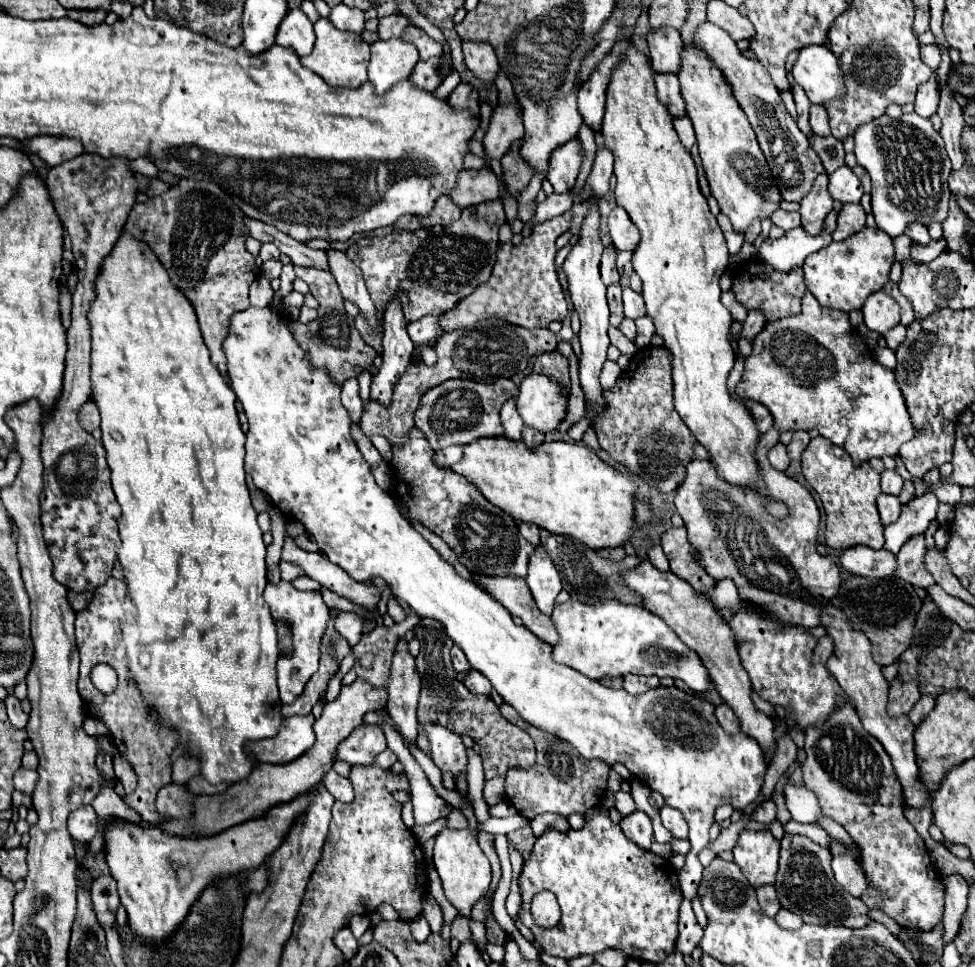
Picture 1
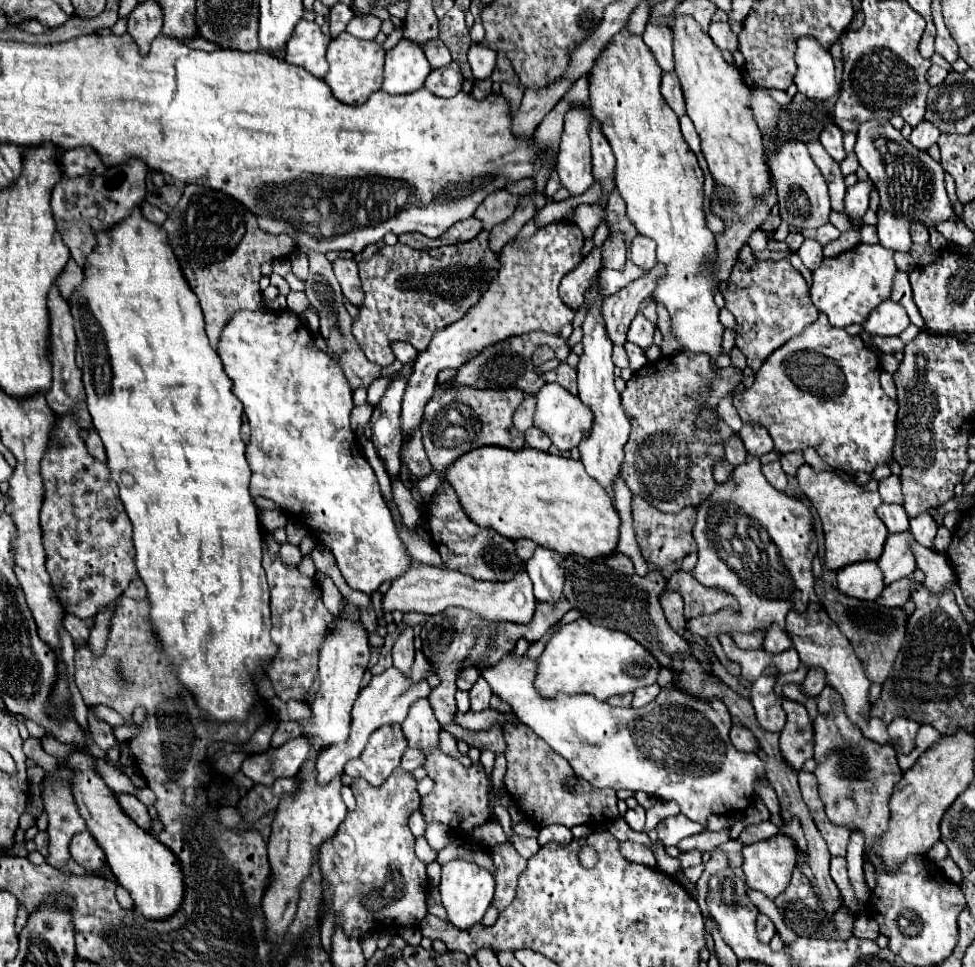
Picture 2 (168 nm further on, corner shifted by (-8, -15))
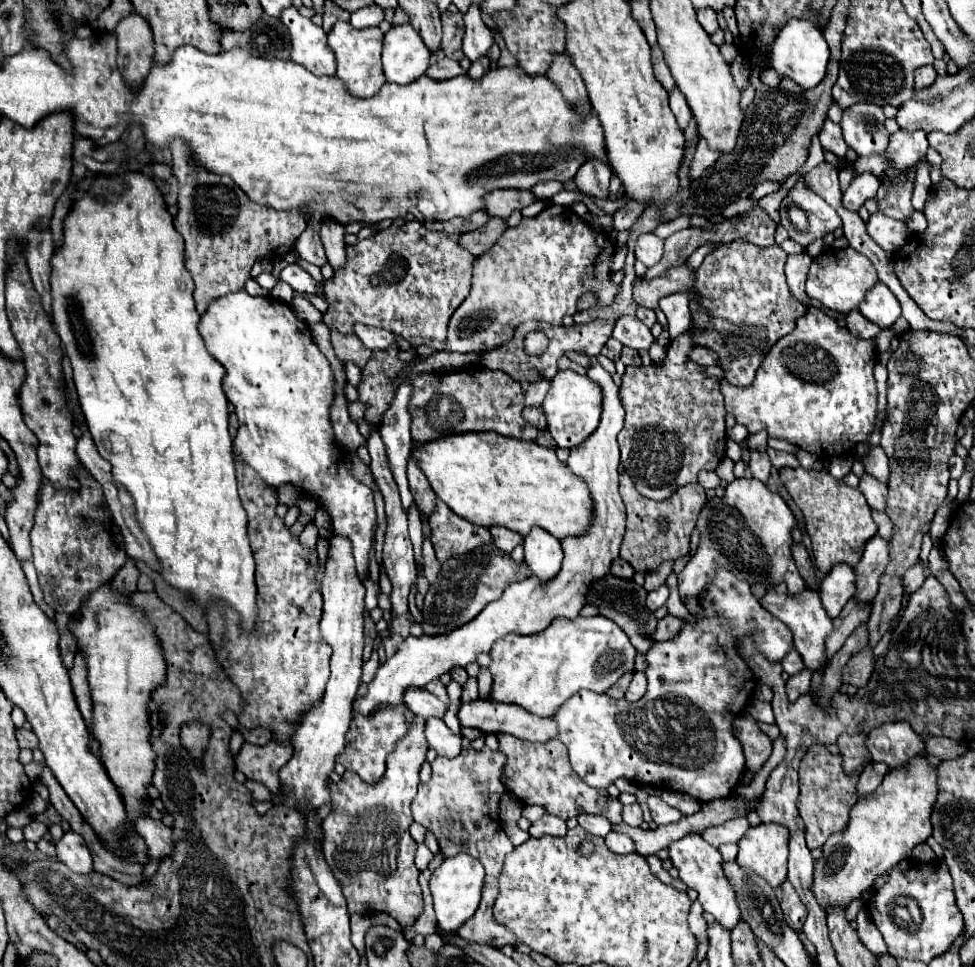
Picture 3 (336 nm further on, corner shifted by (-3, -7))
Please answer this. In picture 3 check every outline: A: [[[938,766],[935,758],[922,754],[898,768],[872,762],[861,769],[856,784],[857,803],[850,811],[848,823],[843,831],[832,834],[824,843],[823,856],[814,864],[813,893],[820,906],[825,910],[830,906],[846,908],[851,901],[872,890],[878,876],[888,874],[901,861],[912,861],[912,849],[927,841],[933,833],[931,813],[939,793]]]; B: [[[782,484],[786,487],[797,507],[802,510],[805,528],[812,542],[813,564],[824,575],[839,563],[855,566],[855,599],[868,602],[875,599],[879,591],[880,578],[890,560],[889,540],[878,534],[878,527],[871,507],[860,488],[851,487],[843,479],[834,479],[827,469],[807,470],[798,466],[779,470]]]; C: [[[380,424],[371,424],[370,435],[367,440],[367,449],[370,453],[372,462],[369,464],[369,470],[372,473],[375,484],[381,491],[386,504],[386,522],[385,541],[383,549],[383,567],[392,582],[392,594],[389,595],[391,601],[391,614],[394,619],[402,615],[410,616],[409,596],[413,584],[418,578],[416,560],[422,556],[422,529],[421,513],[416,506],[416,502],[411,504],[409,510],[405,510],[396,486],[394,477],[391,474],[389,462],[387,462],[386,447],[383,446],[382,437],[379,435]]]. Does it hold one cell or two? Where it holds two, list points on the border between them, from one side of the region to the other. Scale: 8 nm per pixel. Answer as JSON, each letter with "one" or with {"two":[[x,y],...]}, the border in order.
{"A":{"two":[[891,768],[872,792],[857,798]]},"B":{"two":[[876,535],[872,536],[865,543],[861,558],[854,565]]},"C":{"two":[[407,510],[407,531],[412,549],[417,557]]}}

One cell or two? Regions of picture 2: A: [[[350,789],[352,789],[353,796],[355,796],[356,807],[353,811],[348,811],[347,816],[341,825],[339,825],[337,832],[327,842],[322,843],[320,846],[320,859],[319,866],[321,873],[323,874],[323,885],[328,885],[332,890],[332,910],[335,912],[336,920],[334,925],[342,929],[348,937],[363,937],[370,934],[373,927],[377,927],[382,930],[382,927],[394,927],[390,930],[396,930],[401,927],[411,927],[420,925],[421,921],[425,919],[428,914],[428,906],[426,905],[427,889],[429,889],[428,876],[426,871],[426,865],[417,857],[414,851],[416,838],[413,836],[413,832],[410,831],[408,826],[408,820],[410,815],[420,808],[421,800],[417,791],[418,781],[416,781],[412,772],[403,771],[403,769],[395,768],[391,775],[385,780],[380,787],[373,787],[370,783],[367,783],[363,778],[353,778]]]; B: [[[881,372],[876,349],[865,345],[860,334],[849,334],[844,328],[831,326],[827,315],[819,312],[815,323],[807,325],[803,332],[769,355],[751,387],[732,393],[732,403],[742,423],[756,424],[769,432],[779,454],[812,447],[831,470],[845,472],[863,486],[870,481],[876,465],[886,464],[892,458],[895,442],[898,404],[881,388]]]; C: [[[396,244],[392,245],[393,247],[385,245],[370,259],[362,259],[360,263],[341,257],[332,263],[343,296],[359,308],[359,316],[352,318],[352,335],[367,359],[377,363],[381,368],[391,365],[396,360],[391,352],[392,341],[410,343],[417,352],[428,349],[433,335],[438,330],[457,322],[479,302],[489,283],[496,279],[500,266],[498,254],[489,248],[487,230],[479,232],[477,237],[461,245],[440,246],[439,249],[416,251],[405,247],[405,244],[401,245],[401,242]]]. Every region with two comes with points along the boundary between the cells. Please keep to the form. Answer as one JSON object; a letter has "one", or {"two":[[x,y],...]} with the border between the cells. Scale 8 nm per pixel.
{"A":"one","B":"one","C":{"two":[[358,263],[357,274],[363,293],[362,300],[358,306]]}}

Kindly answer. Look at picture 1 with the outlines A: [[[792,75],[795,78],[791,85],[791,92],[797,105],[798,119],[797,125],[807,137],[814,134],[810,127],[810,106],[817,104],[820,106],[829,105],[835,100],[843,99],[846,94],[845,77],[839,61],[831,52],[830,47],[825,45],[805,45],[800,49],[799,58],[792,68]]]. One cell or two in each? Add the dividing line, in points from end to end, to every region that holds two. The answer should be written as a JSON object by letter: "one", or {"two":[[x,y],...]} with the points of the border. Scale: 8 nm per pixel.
{"A":{"two":[[794,82],[806,93],[807,98],[812,104]]}}

